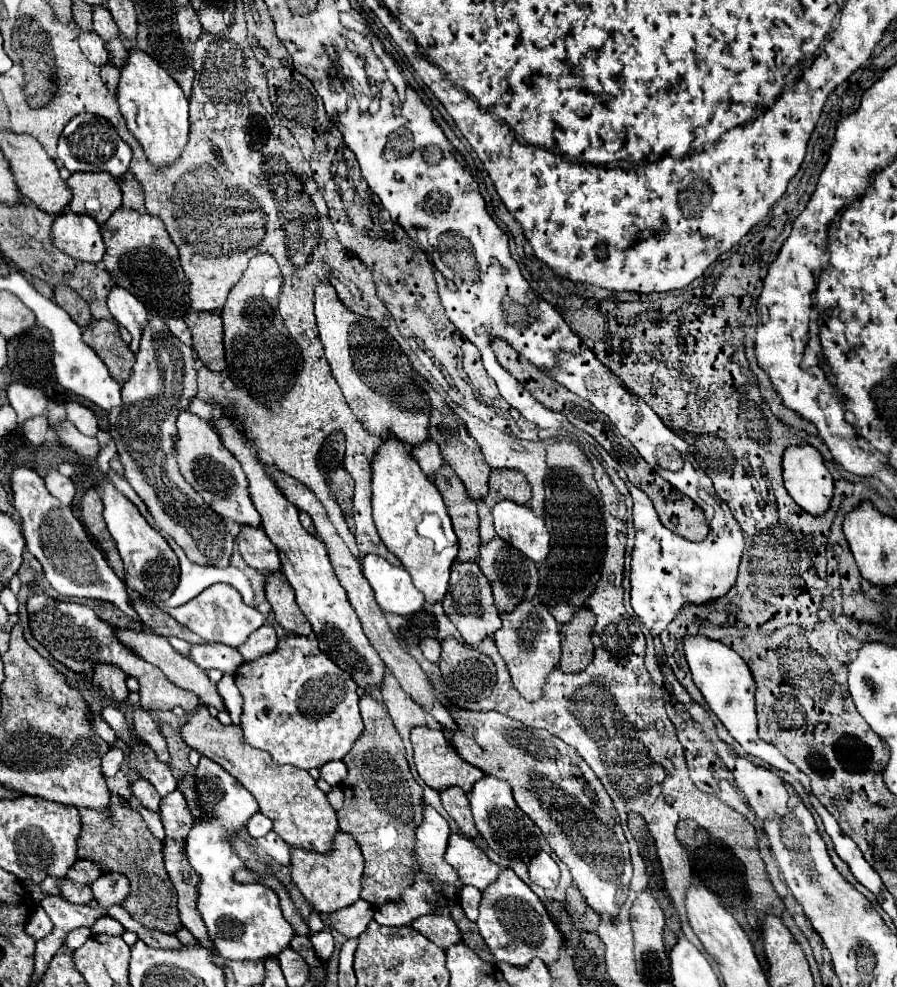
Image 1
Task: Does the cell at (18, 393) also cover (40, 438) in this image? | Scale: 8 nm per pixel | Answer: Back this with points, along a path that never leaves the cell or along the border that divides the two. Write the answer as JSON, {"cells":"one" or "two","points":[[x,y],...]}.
{"cells":"two","points":[[20,426],[22,426],[24,422],[29,419],[45,415]]}

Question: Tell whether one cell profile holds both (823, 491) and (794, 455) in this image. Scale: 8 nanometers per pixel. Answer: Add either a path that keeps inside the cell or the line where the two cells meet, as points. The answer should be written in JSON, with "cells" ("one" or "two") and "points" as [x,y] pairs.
{"cells":"one","points":[[801,473]]}

